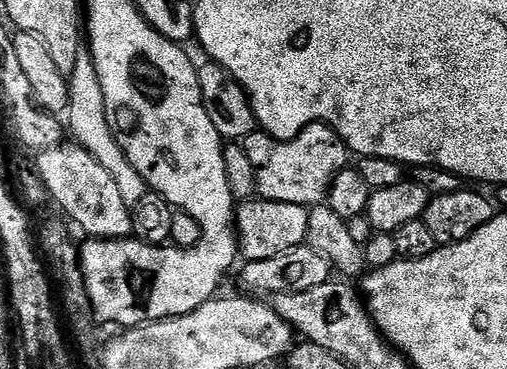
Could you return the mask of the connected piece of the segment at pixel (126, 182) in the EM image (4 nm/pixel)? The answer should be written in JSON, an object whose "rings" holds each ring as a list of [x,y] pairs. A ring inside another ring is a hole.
{"rings":[[[81,54],[77,58],[77,66],[73,74],[69,77],[69,106],[65,113],[66,123],[69,125],[74,139],[89,152],[113,176],[117,182],[118,190],[122,195],[122,201],[126,202],[129,208],[137,206],[141,198],[149,191],[145,178],[141,178],[138,167],[125,158],[121,146],[115,137],[115,131],[111,129],[111,124],[107,120],[107,106],[105,104],[105,94],[102,90],[101,78],[95,69],[95,61],[90,55]]]}

